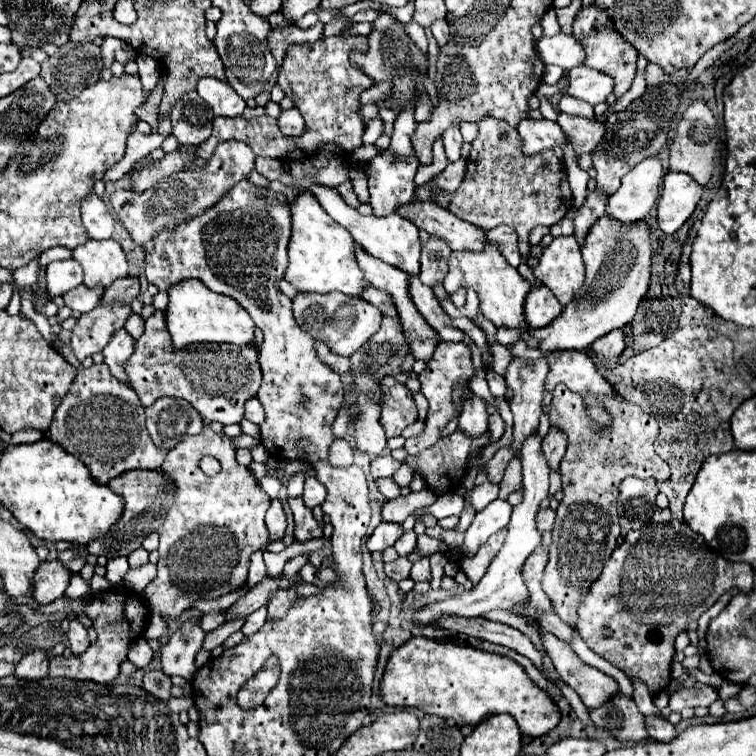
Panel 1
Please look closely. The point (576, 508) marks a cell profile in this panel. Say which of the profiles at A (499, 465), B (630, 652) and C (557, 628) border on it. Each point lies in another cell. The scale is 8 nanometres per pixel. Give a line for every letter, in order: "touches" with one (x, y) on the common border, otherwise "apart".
A: apart
B: touches (592, 584)
C: touches (562, 620)

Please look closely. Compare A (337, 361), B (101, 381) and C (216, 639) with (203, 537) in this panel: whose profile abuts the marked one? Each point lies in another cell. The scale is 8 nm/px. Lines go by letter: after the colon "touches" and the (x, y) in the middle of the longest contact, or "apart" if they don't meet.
A: apart
B: touches (163, 460)
C: apart

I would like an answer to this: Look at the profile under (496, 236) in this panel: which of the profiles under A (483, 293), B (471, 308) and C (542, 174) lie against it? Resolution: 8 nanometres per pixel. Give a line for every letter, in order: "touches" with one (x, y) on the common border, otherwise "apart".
A: touches (501, 252)
B: apart
C: touches (516, 234)

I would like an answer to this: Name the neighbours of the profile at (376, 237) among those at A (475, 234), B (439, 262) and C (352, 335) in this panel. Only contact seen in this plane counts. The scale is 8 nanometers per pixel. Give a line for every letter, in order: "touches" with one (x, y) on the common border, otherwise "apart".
A: touches (408, 220)
B: touches (419, 260)
C: apart

